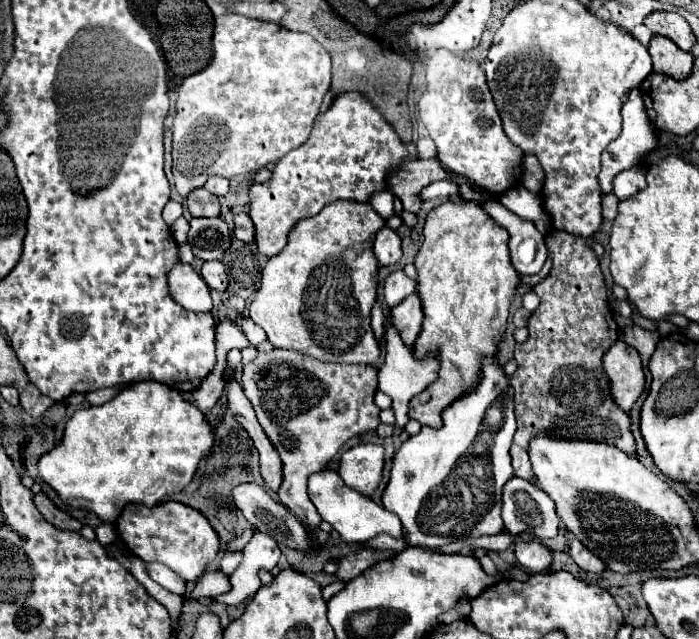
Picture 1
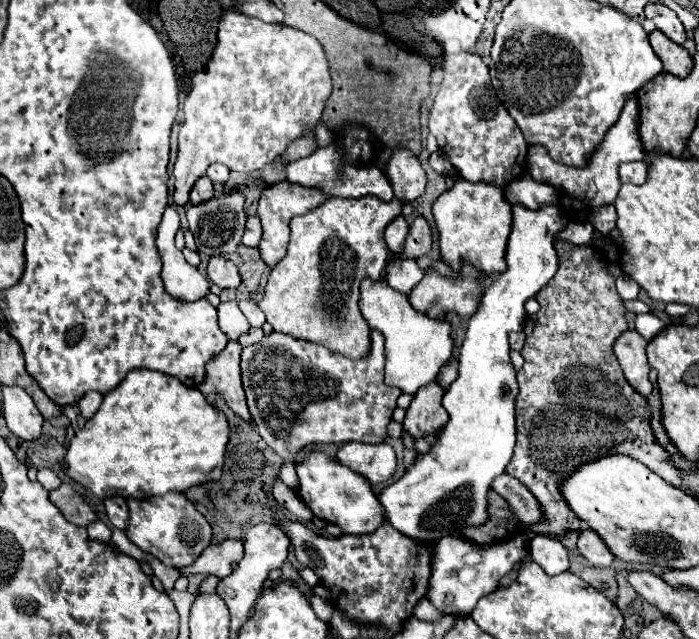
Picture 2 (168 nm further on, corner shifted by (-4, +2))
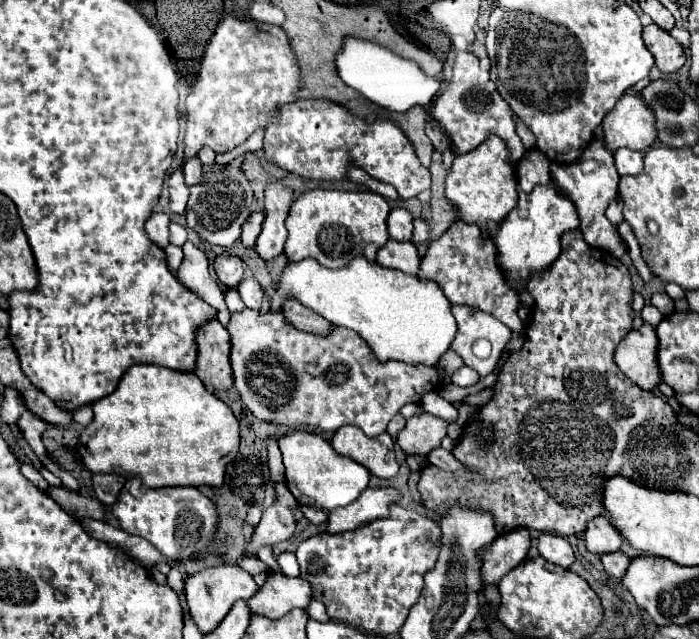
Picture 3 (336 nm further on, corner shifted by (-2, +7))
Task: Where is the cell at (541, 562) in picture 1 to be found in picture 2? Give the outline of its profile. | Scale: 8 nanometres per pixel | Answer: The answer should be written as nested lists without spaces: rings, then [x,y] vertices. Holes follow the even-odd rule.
[[[535,535],[529,541],[529,557],[549,575],[559,575],[569,569],[567,549],[549,535]]]

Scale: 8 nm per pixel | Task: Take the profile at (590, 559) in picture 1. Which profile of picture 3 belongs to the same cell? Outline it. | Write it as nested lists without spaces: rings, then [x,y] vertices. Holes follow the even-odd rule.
[[[597,516],[589,522],[587,532],[583,534],[587,548],[595,554],[609,554],[609,552],[617,552],[623,544],[621,540],[621,532],[613,530],[609,524],[609,516]]]

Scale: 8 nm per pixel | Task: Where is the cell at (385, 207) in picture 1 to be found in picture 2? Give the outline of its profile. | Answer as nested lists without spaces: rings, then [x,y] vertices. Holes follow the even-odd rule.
[[[329,145],[325,149],[317,149],[315,153],[311,153],[309,157],[291,161],[283,167],[285,171],[285,179],[291,183],[301,183],[301,185],[309,185],[309,187],[319,187],[329,195],[335,197],[363,197],[363,195],[375,195],[381,201],[391,201],[393,199],[393,189],[391,183],[387,181],[385,173],[379,171],[377,167],[345,167],[343,173],[339,175],[339,167],[341,167],[341,159],[339,159],[339,147],[337,145]]]

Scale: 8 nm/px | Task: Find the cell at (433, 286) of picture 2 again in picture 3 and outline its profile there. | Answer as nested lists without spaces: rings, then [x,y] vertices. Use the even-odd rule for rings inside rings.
[[[453,220],[449,230],[429,244],[417,276],[423,280],[435,280],[451,304],[467,304],[471,308],[485,310],[513,332],[523,330],[523,322],[517,316],[519,292],[507,284],[505,274],[497,264],[497,246],[493,244],[493,238],[485,238],[477,224]]]

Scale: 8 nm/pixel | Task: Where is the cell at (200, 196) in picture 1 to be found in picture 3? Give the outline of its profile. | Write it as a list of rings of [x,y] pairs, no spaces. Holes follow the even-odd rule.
[[[197,158],[185,160],[185,164],[183,164],[183,176],[185,176],[185,184],[189,184],[189,186],[199,184],[201,176],[203,176],[203,164],[201,164],[201,160],[197,160]]]

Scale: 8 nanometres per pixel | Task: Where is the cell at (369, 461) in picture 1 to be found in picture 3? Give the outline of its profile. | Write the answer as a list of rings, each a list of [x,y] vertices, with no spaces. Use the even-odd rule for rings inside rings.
[[[349,424],[335,432],[331,446],[341,456],[353,458],[359,464],[363,464],[377,478],[393,478],[399,470],[399,464],[393,452],[395,444],[387,432],[383,432],[381,436],[369,438],[365,436],[365,432],[361,432],[361,428],[355,428]]]

